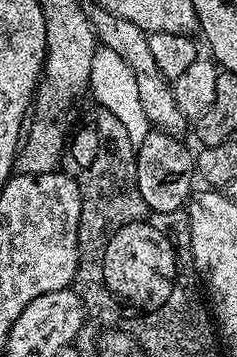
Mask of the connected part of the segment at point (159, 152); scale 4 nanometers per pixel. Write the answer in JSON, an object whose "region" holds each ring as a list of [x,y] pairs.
{"region":[[[157,128],[151,129],[148,136],[136,148],[138,167],[136,180],[140,188],[140,196],[144,196],[144,204],[156,212],[165,214],[179,213],[190,201],[196,184],[196,158],[188,147],[182,143],[181,137],[169,134]]]}

